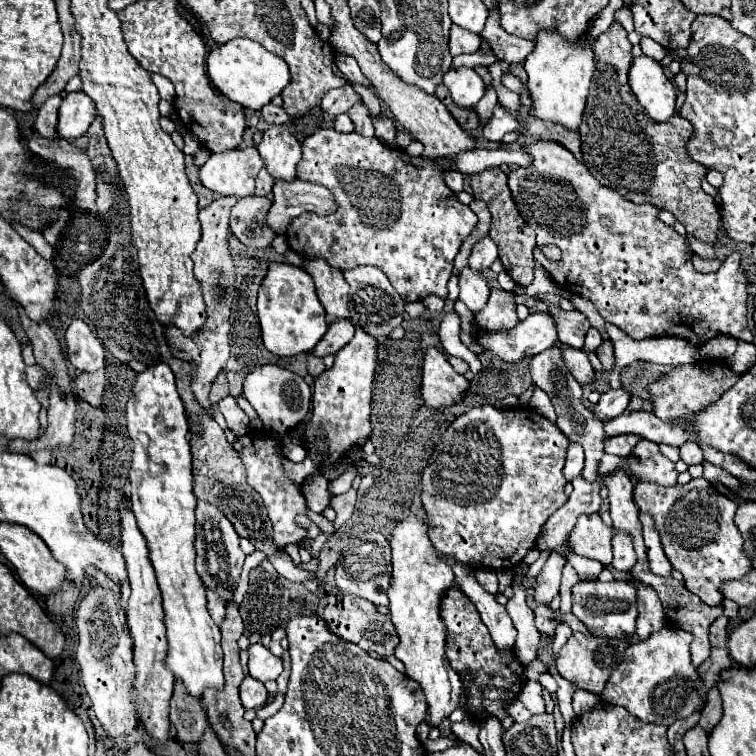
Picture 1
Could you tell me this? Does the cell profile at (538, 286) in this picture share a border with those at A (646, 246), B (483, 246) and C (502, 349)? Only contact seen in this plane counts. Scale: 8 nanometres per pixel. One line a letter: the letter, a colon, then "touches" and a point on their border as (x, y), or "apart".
A: touches (552, 279)
B: apart
C: apart

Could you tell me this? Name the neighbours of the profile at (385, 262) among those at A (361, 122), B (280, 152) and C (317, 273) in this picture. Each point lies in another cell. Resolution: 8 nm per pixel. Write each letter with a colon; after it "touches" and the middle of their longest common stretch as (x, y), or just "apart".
A: touches (363, 135)
B: touches (299, 158)
C: touches (326, 262)

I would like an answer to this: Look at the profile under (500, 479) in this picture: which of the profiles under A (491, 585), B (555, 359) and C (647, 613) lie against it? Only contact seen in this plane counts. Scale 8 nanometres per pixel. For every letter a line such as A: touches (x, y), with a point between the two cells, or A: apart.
A: touches (486, 568)
B: touches (562, 431)
C: apart

